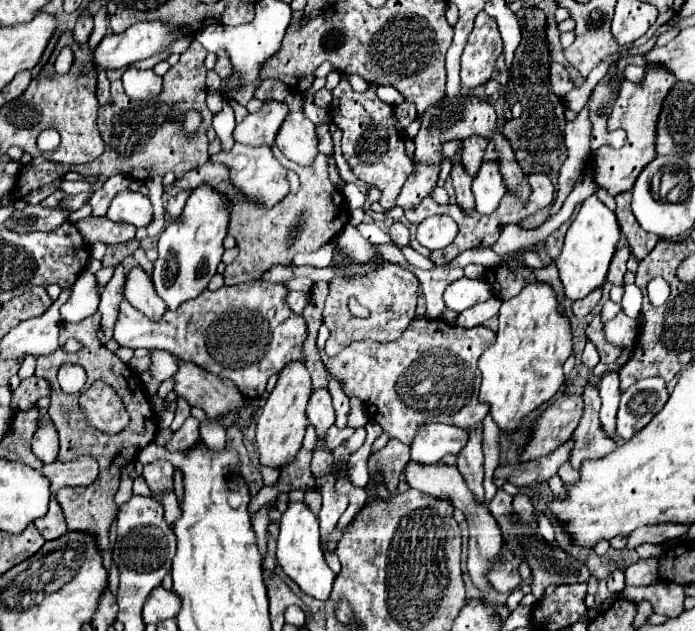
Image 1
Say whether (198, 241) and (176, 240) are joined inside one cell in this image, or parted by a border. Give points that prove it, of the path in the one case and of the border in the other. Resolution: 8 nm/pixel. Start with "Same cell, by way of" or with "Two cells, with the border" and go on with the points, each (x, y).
Same cell, by way of (187, 242)

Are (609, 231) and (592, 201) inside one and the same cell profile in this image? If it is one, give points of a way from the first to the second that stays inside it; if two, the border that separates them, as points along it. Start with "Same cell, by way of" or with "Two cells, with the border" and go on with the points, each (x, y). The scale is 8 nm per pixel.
Same cell, by way of (595, 217)

